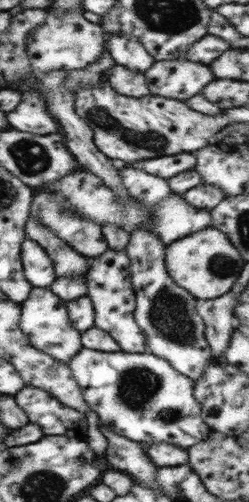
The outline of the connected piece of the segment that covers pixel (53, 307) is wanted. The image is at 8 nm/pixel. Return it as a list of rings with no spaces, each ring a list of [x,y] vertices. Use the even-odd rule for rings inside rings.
[[[33,287],[29,297],[20,304],[19,325],[21,331],[29,338],[29,343],[59,362],[68,363],[82,346],[81,336],[71,324],[66,302],[56,296],[49,287]]]

